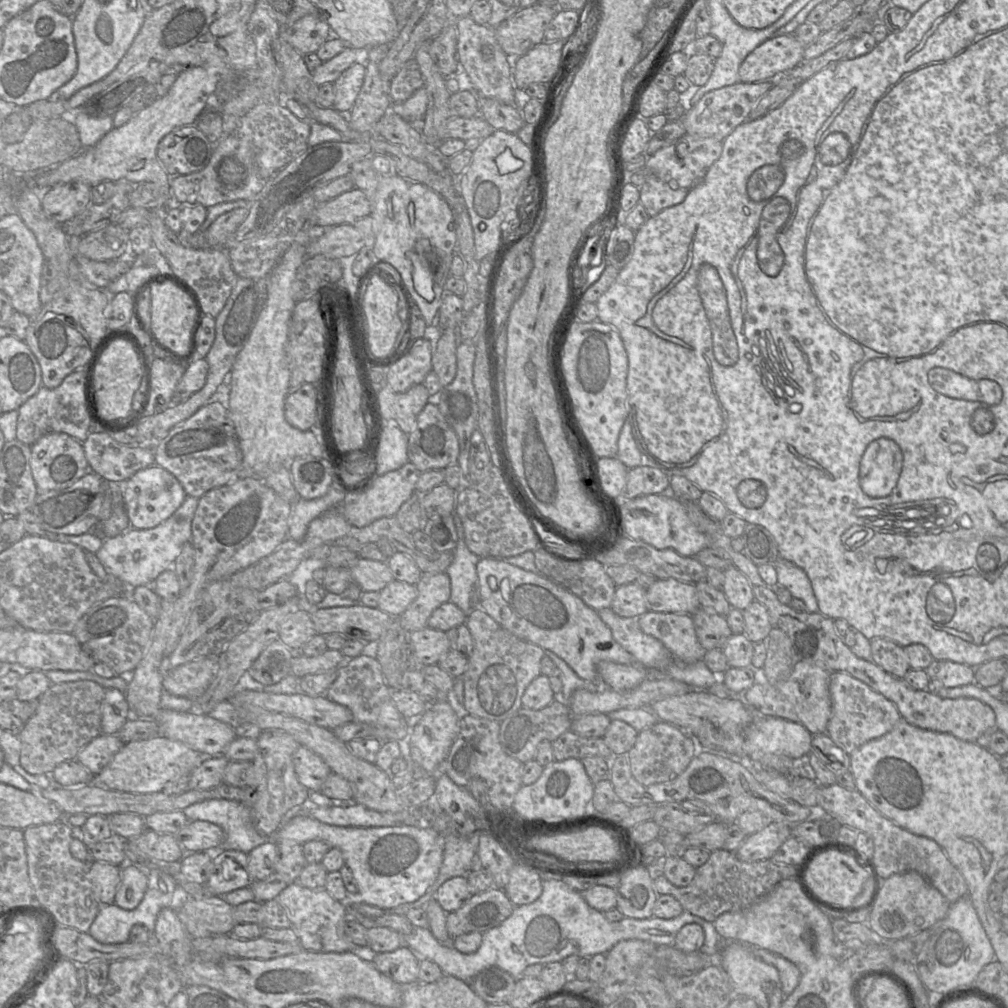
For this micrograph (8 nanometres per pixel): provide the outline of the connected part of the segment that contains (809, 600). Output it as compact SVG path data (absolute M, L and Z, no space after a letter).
M783 558L772 564L776 568L778 586L788 589L794 598L805 602L810 612L819 612L809 577L801 568Z

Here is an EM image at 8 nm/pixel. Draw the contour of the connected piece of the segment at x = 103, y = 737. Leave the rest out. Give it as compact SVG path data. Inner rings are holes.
M101 733L80 750L76 759L86 766L93 775L98 775L124 744L118 735Z

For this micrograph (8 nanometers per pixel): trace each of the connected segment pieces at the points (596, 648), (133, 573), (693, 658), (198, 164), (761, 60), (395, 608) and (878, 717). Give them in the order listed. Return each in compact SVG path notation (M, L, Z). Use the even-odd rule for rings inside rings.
M491 557L480 558L477 574L479 607L513 635L554 652L580 678L598 681L597 664L601 661L635 663L632 654L615 641L598 611L545 575Z
M186 496L180 507L154 528L129 528L113 538L104 539L95 553L109 575L116 577L129 588L151 585L165 570L172 568L183 545L191 540L191 525L198 506L198 499Z
M647 611L638 616L641 630L660 640L674 658L691 664L700 660L707 650L700 644L691 614Z
M183 126L167 134L157 146L157 158L170 177L201 171L214 145L198 127Z
M793 34L768 38L751 51L739 66L740 82L763 81L792 69L803 61L804 48Z
M394 579L380 591L378 608L392 617L399 617L417 595L416 585Z
M846 672L831 673L829 692L831 715L826 734L847 755L870 740L885 735L901 719L899 711L891 701Z

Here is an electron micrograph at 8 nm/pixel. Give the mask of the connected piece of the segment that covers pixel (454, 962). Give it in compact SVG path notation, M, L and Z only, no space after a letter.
M544 880L540 897L530 904L515 906L512 914L506 920L498 926L483 932L482 943L474 953L464 954L456 950L452 944L441 943L434 937L429 927L412 927L410 933L401 935L403 936L403 945L409 947L419 960L431 960L442 969L444 975L454 976L470 983L477 974L490 967L498 967L516 979L523 976L524 969L529 965L561 962L570 955L591 957L595 954L606 954L621 940L639 939L655 944L674 946L676 934L685 924L689 923L697 923L704 930L705 940L700 952L711 957L717 957L717 963L720 964L720 950L723 940L718 935L713 922L708 922L688 911L683 911L680 915L670 919L655 916L636 919L624 916L619 921L609 921L601 911L589 906L581 893L572 890L561 880Z

